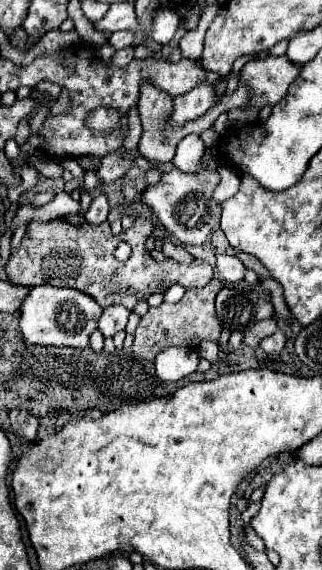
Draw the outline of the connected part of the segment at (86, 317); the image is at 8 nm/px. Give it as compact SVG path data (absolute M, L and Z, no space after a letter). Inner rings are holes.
M52 285L32 287L22 301L18 331L28 345L54 345L54 347L88 347L88 337L98 327L102 307L78 289L58 289Z

